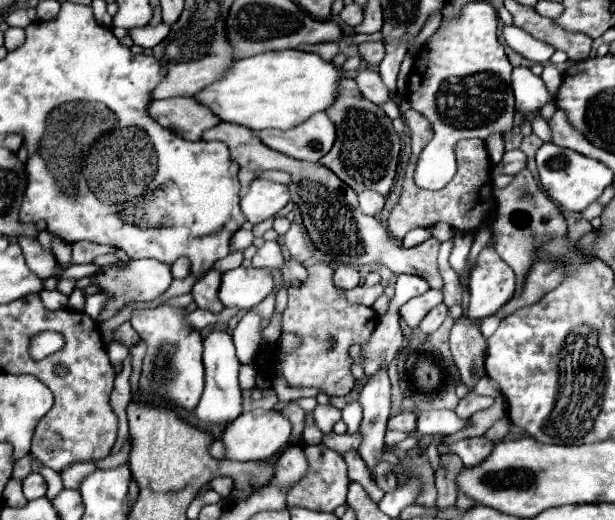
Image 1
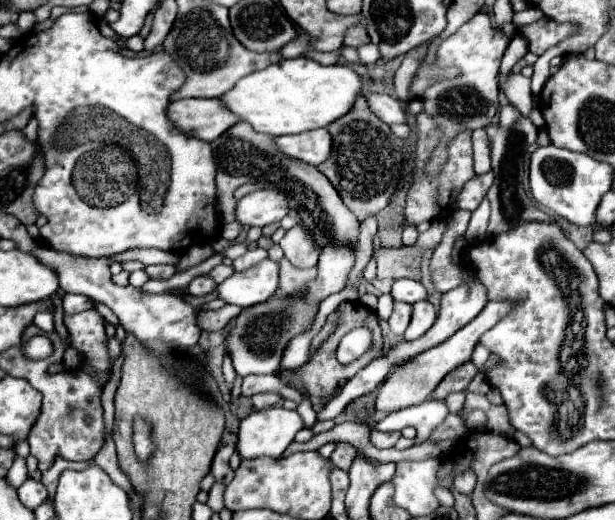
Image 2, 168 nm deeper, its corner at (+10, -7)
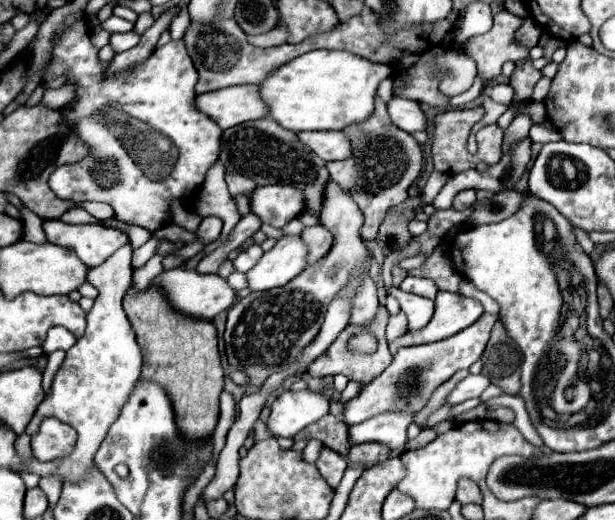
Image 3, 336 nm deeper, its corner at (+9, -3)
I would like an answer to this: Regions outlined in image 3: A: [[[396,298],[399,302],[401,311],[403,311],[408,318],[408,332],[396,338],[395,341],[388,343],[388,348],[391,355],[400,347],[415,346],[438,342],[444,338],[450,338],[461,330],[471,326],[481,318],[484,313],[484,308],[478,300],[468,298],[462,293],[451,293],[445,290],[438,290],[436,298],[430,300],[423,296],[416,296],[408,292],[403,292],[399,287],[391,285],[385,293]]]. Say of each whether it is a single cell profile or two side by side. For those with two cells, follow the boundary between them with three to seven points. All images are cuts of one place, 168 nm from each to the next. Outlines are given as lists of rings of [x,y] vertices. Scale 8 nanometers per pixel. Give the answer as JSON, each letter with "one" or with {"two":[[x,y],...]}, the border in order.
{"A":{"two":[[434,300],[430,319],[418,329],[408,329]]}}

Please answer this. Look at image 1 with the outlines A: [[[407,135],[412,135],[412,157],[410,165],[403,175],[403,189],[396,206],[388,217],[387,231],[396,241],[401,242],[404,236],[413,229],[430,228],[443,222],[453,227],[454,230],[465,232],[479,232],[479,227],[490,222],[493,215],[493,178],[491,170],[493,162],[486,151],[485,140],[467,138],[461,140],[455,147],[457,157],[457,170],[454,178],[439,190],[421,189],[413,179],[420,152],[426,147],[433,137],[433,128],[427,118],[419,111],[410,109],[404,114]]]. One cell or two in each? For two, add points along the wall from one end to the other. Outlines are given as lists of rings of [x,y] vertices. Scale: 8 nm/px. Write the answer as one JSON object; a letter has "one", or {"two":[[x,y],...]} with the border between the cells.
{"A":"one"}

